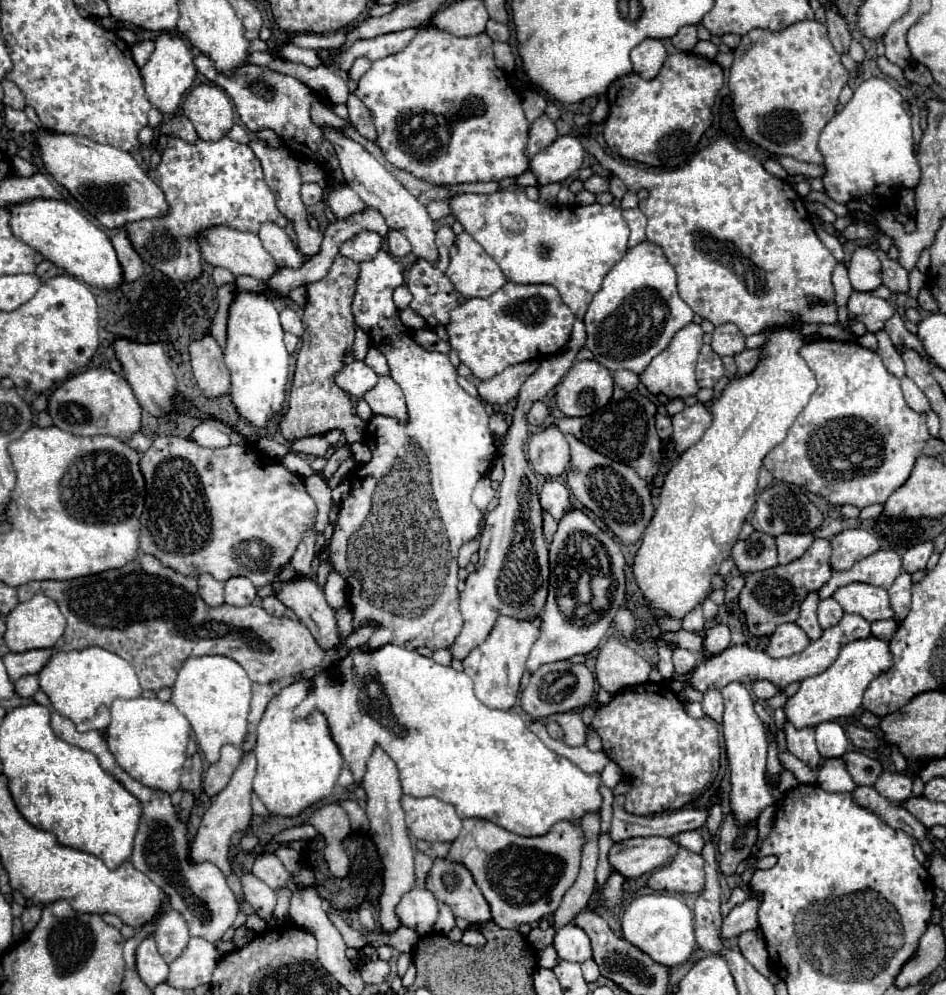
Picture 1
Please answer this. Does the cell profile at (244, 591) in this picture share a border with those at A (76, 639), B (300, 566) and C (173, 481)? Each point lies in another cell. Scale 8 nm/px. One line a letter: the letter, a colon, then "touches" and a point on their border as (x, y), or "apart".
A: touches (237, 606)
B: apart
C: touches (243, 576)

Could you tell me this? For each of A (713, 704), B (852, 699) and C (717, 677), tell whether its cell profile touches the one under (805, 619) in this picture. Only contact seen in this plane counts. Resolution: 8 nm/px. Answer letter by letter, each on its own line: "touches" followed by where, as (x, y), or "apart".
A: apart
B: apart
C: touches (819, 637)

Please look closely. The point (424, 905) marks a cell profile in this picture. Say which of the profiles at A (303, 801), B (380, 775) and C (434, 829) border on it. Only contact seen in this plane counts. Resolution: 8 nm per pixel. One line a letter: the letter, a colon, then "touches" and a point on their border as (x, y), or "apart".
A: apart
B: touches (397, 904)
C: apart

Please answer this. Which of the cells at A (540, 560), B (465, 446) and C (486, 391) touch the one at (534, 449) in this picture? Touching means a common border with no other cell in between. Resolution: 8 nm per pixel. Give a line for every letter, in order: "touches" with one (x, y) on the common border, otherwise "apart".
A: touches (530, 464)
B: apart
C: apart

